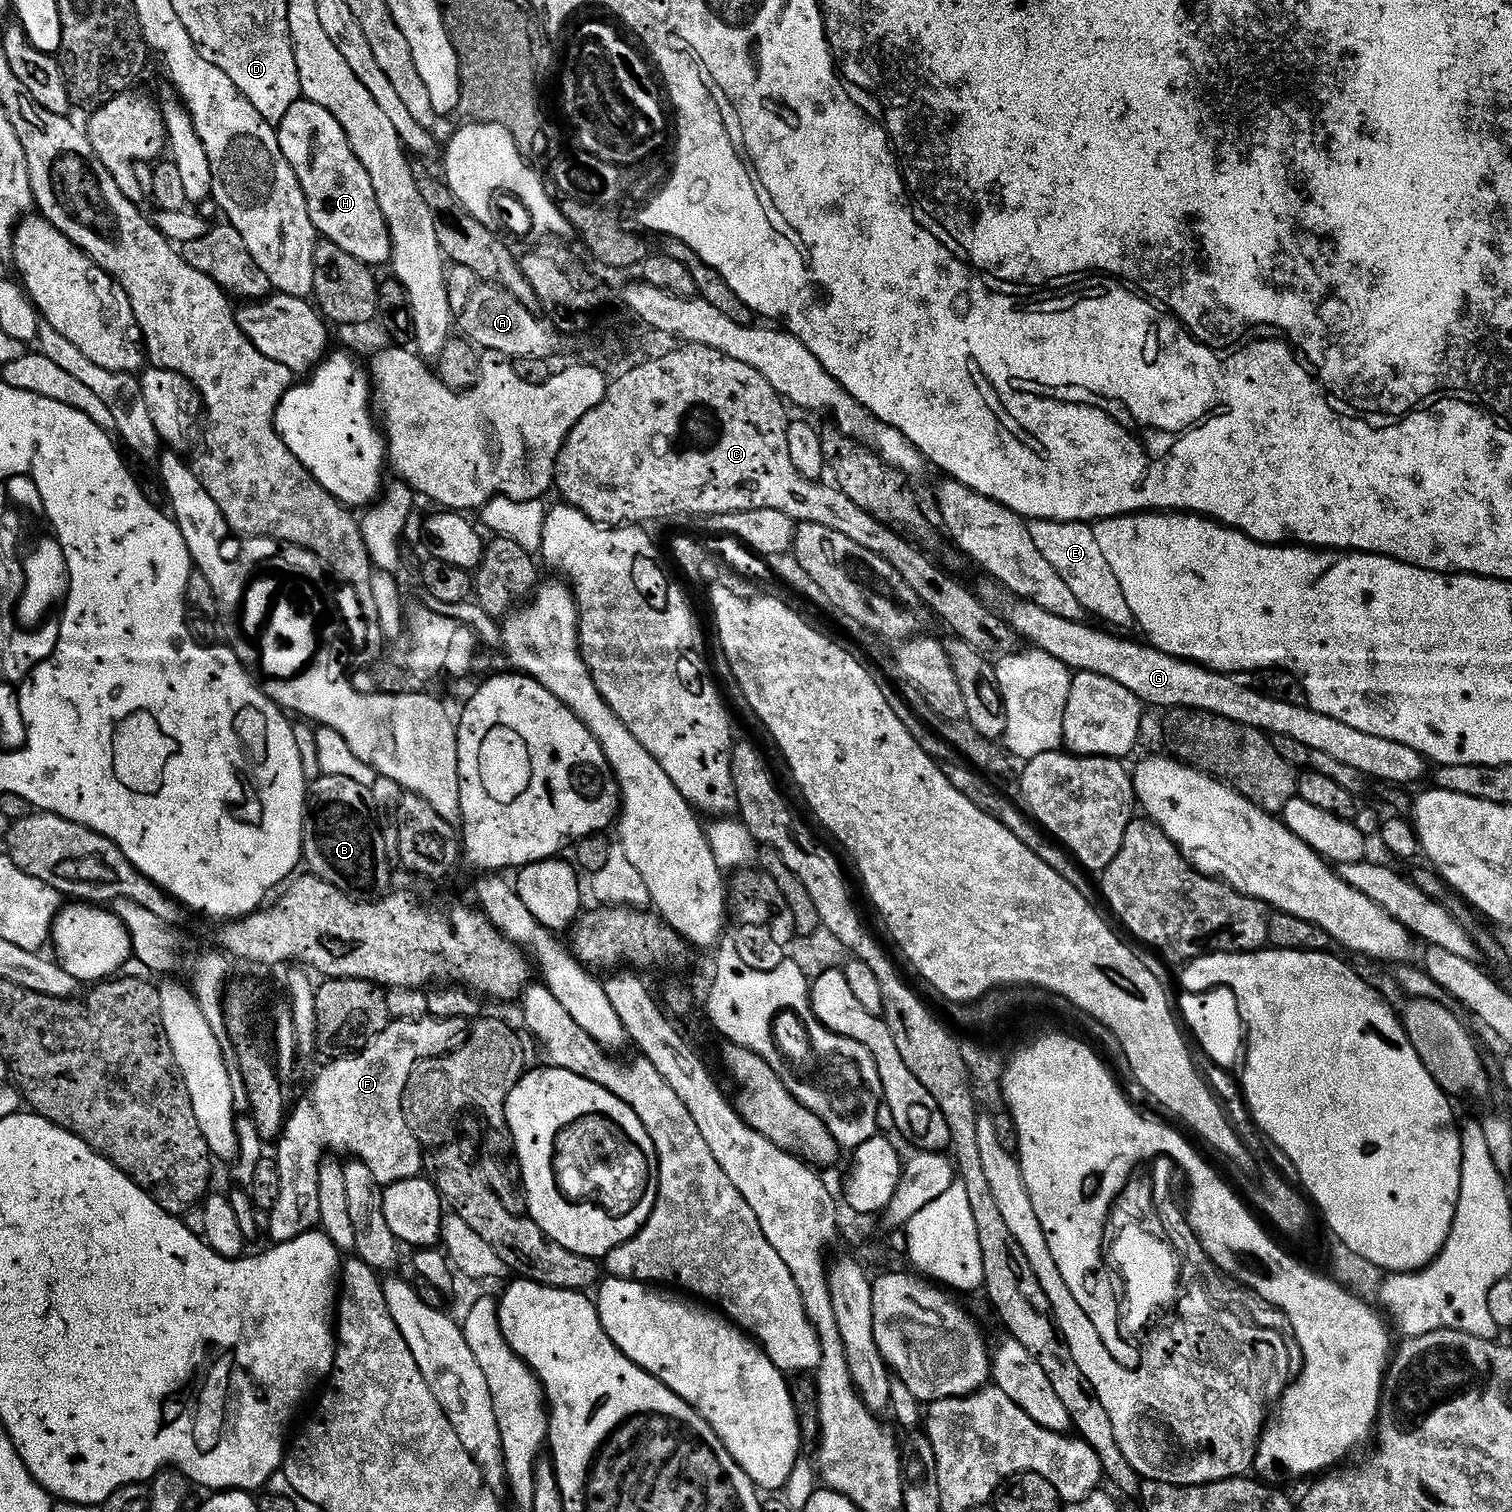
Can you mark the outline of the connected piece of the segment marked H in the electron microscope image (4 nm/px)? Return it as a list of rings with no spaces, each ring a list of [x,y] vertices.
[[[301,98],[292,103],[290,110],[286,110],[286,114],[275,125],[275,130],[278,146],[282,146],[282,154],[286,154],[286,162],[290,162],[302,186],[306,210],[310,210],[310,222],[314,222],[317,233],[323,239],[334,242],[334,246],[342,246],[346,254],[354,254],[354,258],[358,258],[364,264],[387,265],[392,254],[392,239],[382,218],[374,186],[370,186],[370,174],[366,174],[366,166],[362,166],[354,150],[350,150],[350,142],[342,126],[338,126],[338,118],[334,118],[334,114],[326,110],[326,106],[318,106],[318,102]]]

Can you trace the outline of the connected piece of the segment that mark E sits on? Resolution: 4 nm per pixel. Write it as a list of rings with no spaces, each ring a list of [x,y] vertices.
[[[1036,519],[1029,521],[1028,529],[1038,554],[1042,554],[1042,558],[1046,558],[1046,562],[1050,562],[1054,570],[1058,570],[1066,586],[1073,591],[1085,610],[1101,616],[1116,628],[1133,625],[1132,611],[1126,603],[1126,598],[1123,597],[1122,586],[1119,585],[1118,578],[1114,577],[1114,570],[1107,565],[1089,523]]]

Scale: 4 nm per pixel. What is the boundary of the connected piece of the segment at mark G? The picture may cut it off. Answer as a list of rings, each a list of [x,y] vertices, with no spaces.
[[[1012,598],[1009,601],[1008,609],[1003,609],[1002,615],[1015,630],[1017,637],[1023,641],[1029,640],[1029,645],[1058,658],[1073,671],[1112,678],[1145,705],[1212,711],[1224,718],[1233,719],[1236,724],[1258,728],[1271,735],[1285,735],[1330,754],[1343,765],[1354,766],[1365,778],[1373,781],[1387,780],[1392,785],[1411,786],[1415,780],[1424,776],[1424,755],[1402,742],[1378,738],[1378,734],[1366,734],[1366,730],[1346,726],[1346,722],[1338,722],[1338,718],[1330,718],[1330,714],[1322,714],[1306,704],[1282,702],[1278,698],[1267,696],[1259,687],[1247,688],[1246,685],[1239,684],[1235,675],[1217,672],[1194,660],[1183,660],[1181,656],[1168,655],[1147,642],[1139,644],[1136,640],[1123,640],[1122,637],[1115,636],[1115,631],[1103,632],[1100,628],[1091,628],[1084,620],[1058,618],[1058,614],[1050,614],[1050,610],[1042,610],[1042,606],[1029,600]]]

